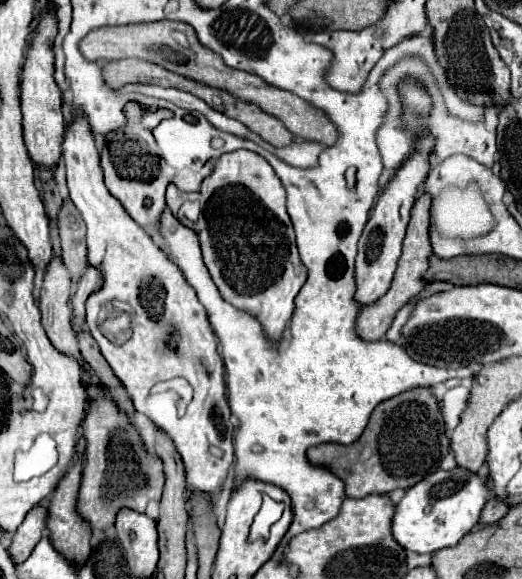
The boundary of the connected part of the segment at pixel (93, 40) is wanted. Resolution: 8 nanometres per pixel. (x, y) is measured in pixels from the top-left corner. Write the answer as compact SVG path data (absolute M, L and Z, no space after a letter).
M156 21L156 23L136 23L136 25L122 25L122 27L102 27L90 31L82 41L80 41L80 53L88 61L114 61L114 59L124 59L124 57L136 57L144 59L156 65L162 65L164 69L170 69L172 73L184 75L188 79L200 81L204 85L228 91L248 103L260 105L266 113L278 117L288 131L292 131L296 137L308 139L308 141L318 141L324 147L330 147L338 141L338 129L336 125L326 117L322 109L316 109L314 105L308 103L308 115L306 115L306 101L298 95L292 95L288 91L282 91L278 87L268 85L264 79L258 75L250 75L246 71L236 71L230 69L218 59L216 53L210 49L204 49L200 41L196 39L196 33L190 25L178 23L178 21Z

